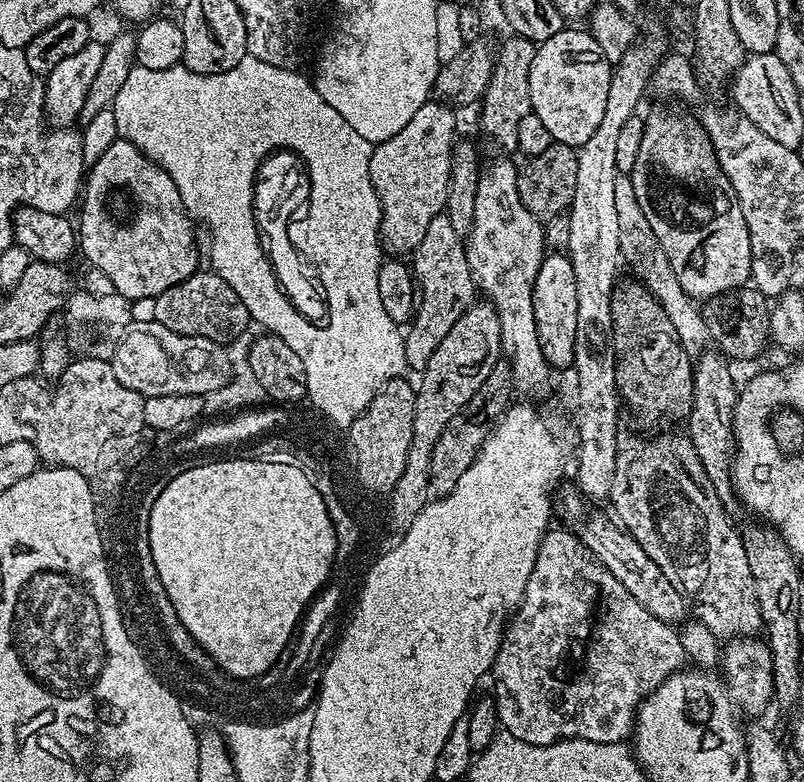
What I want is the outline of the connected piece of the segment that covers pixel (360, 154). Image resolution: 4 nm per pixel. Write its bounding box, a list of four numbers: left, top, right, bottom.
[111,55,406,426]

